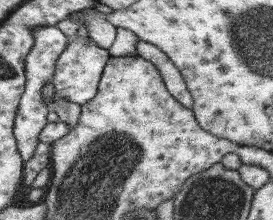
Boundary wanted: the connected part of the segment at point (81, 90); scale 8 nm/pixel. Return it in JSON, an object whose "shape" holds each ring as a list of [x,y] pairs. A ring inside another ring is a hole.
{"shape":[[[73,36],[55,60],[51,79],[54,92],[51,101],[43,99],[44,105],[51,110],[54,101],[60,97],[80,106],[86,104],[96,94],[103,66],[109,58],[108,50],[99,47],[89,36]]]}

